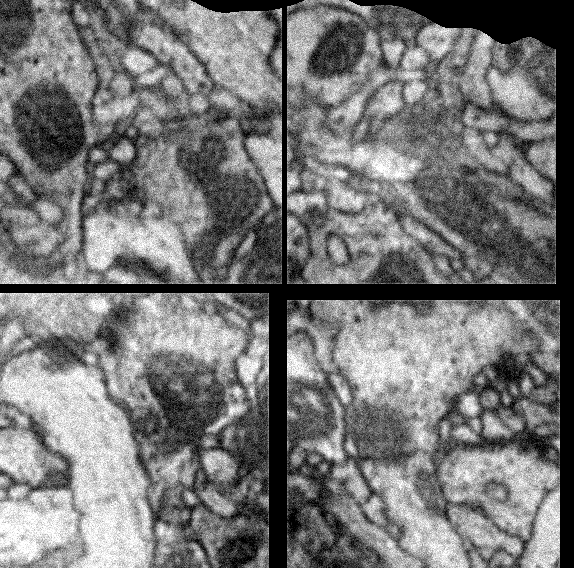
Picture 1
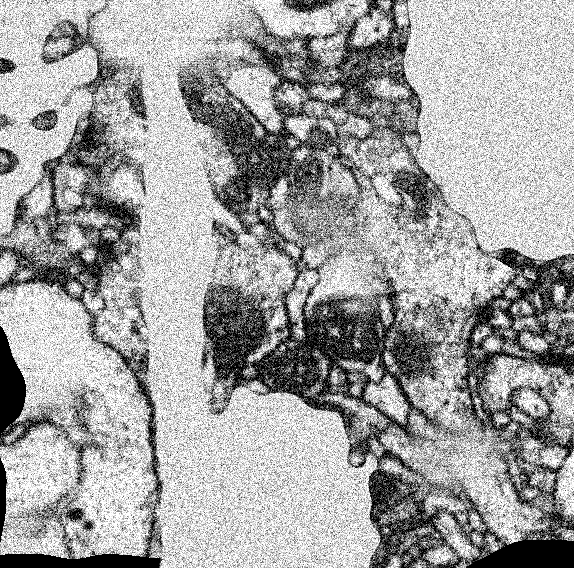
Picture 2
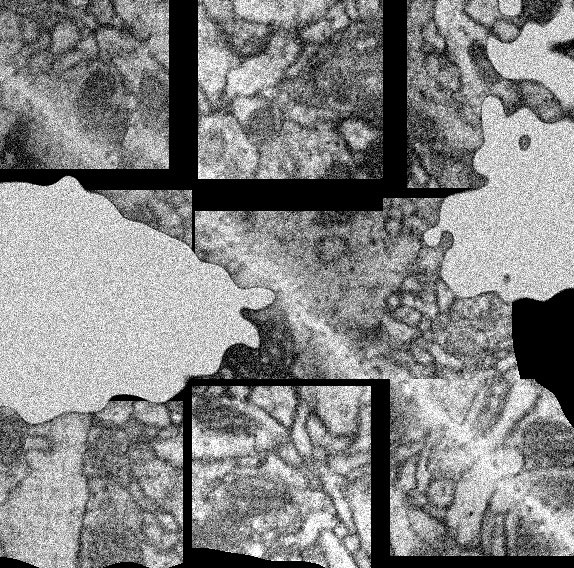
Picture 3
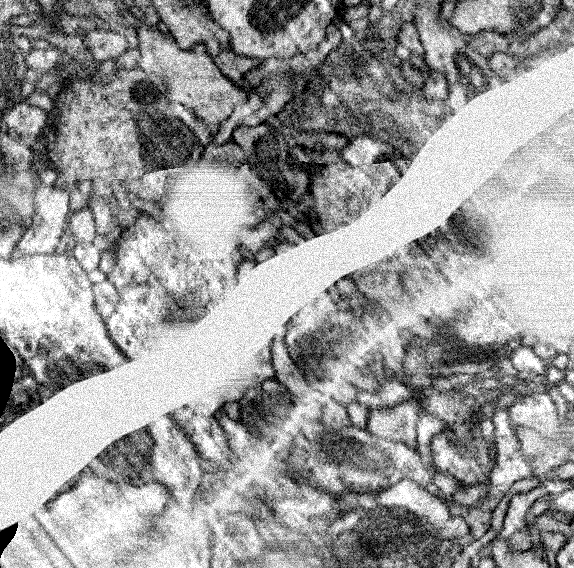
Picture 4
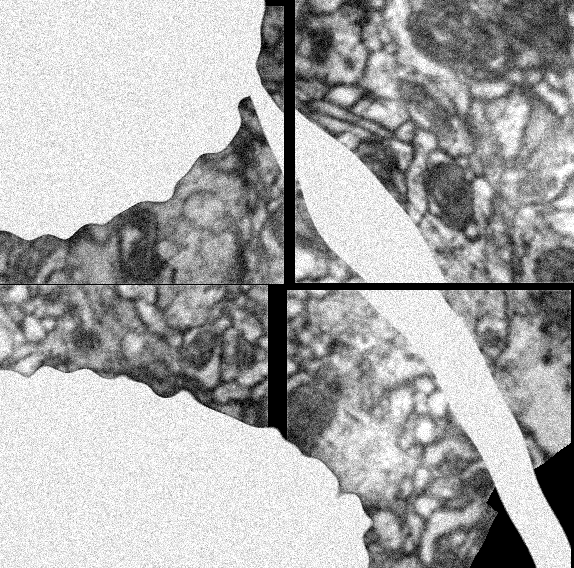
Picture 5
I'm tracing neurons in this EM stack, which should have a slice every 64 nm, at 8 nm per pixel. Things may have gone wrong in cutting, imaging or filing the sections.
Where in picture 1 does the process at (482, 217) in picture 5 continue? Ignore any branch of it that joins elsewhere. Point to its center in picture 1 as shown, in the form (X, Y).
(220, 464)

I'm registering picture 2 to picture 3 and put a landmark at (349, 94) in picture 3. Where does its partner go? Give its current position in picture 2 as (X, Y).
(399, 101)

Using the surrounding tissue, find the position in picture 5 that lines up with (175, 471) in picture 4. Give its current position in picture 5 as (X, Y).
(542, 228)

